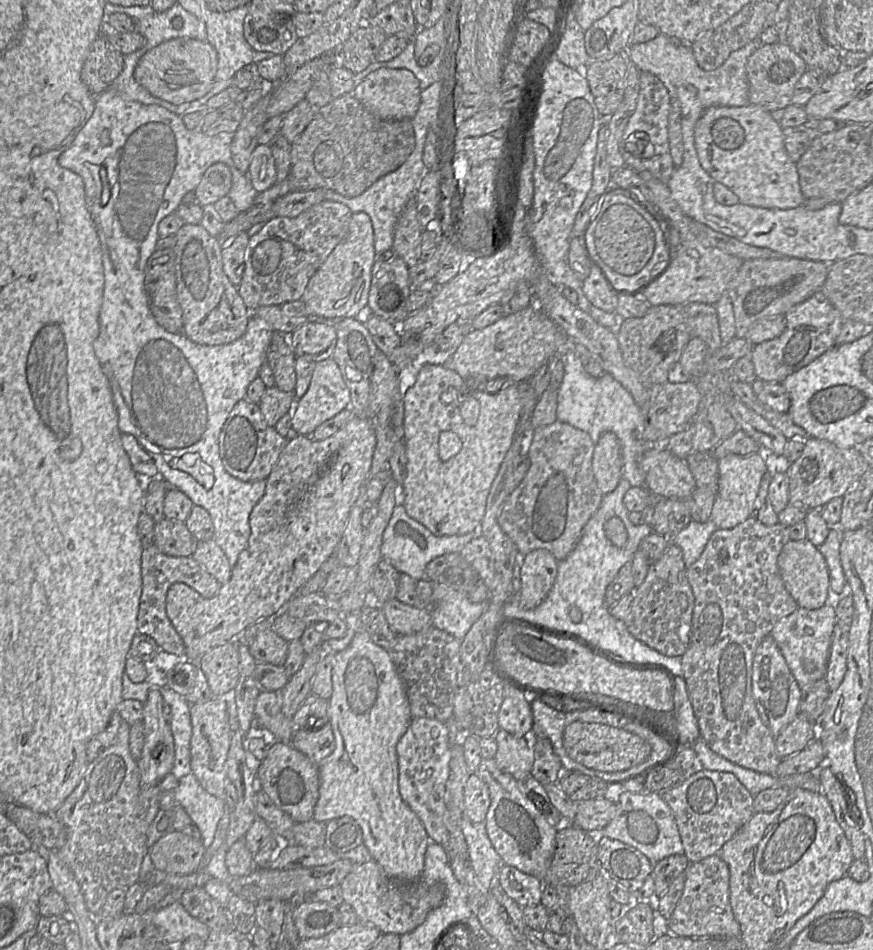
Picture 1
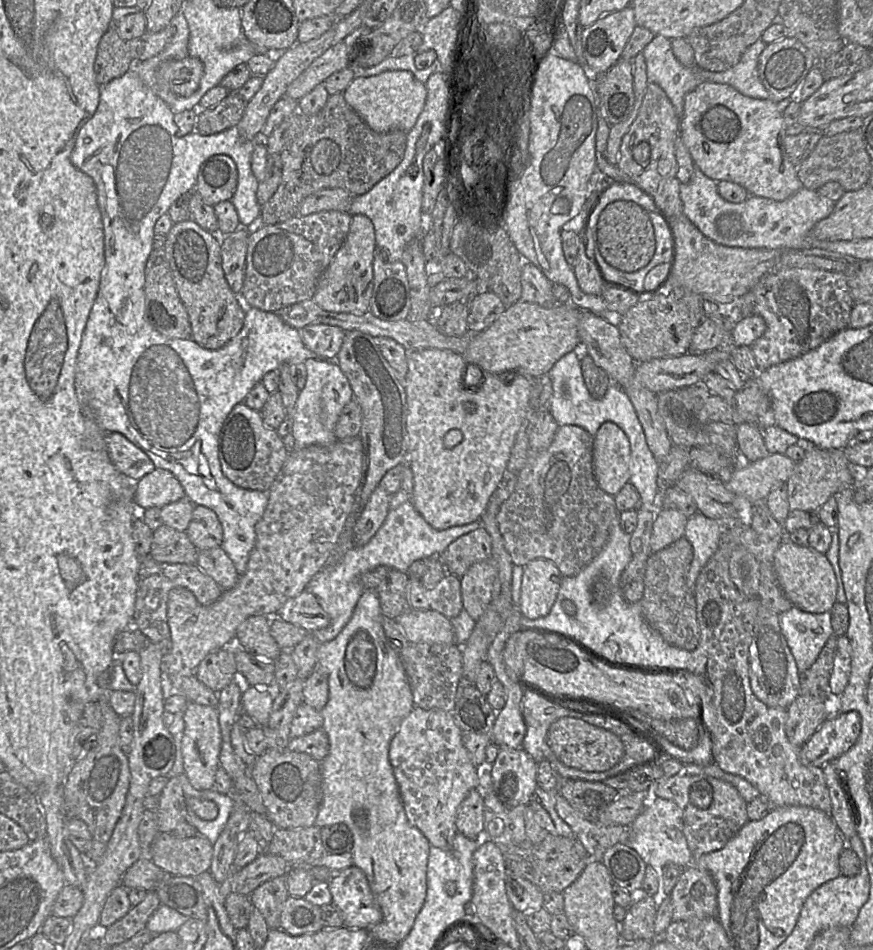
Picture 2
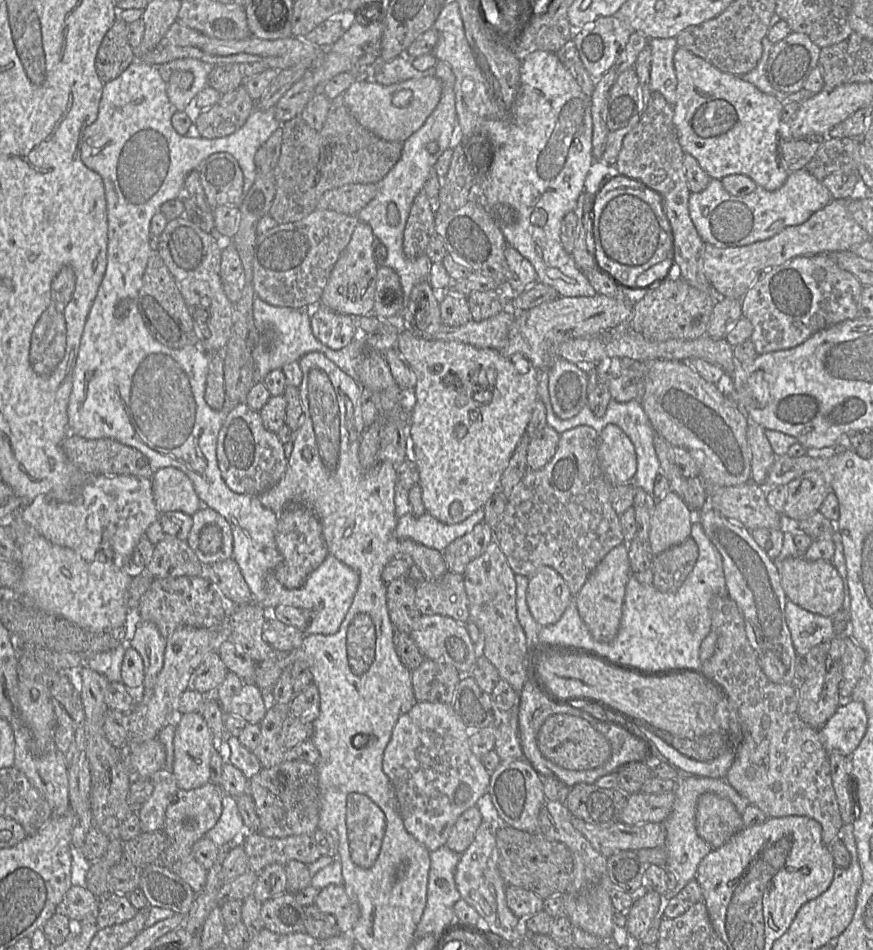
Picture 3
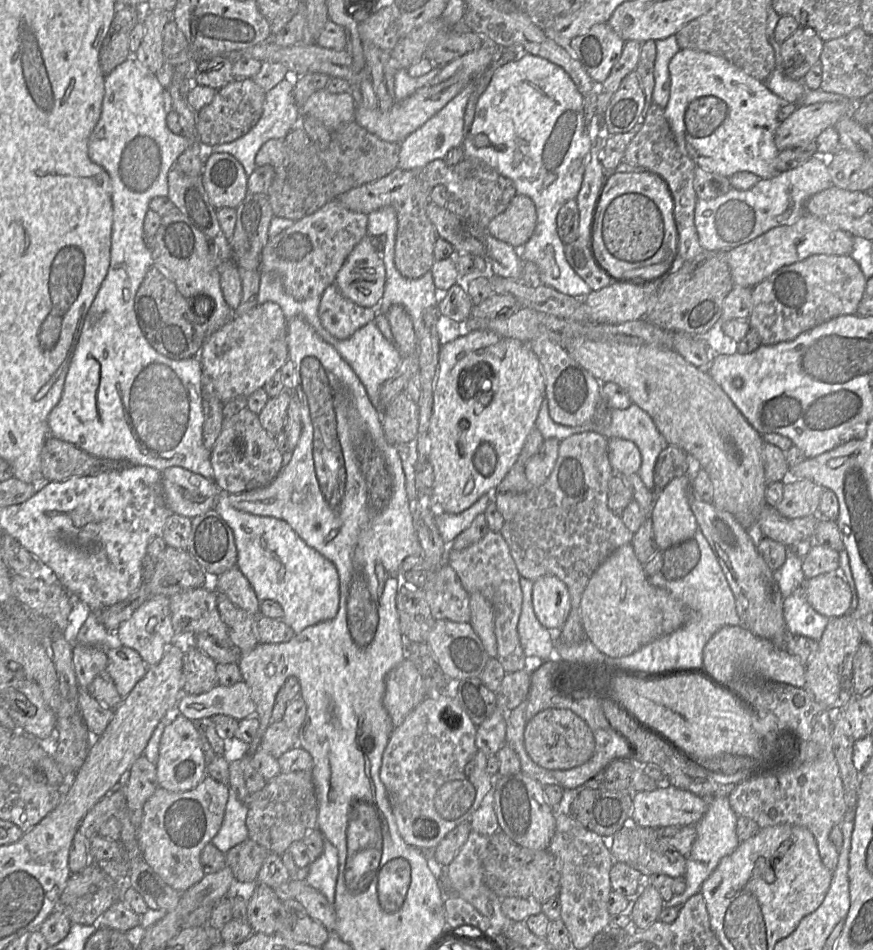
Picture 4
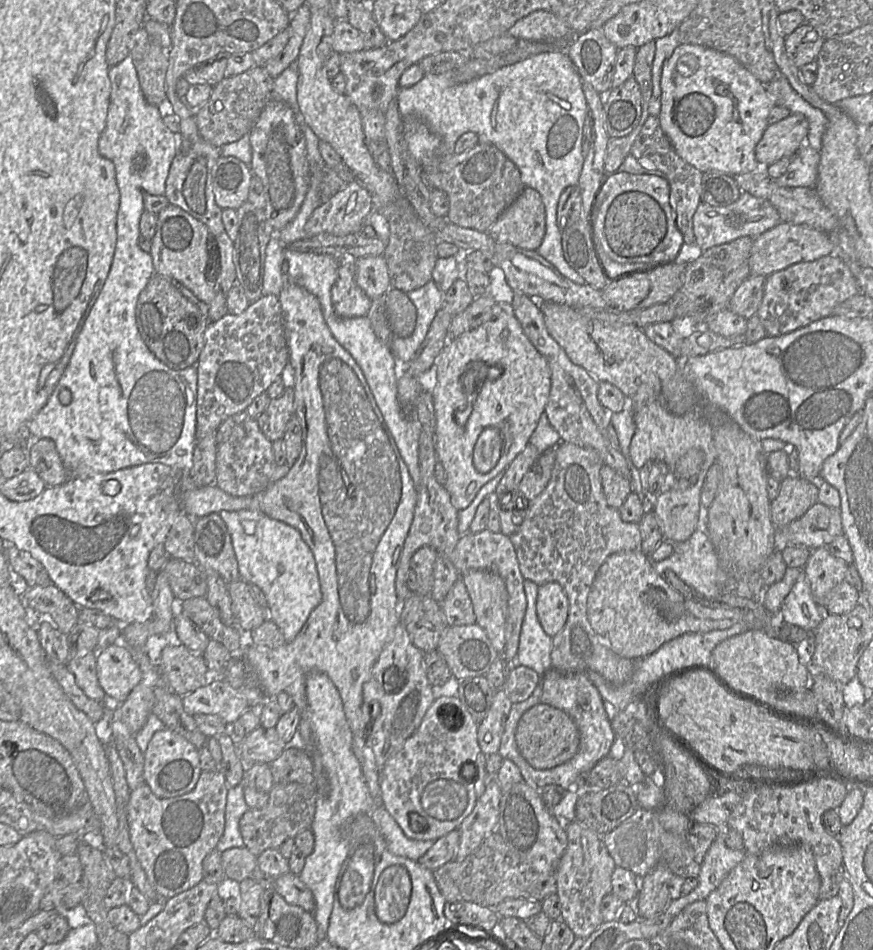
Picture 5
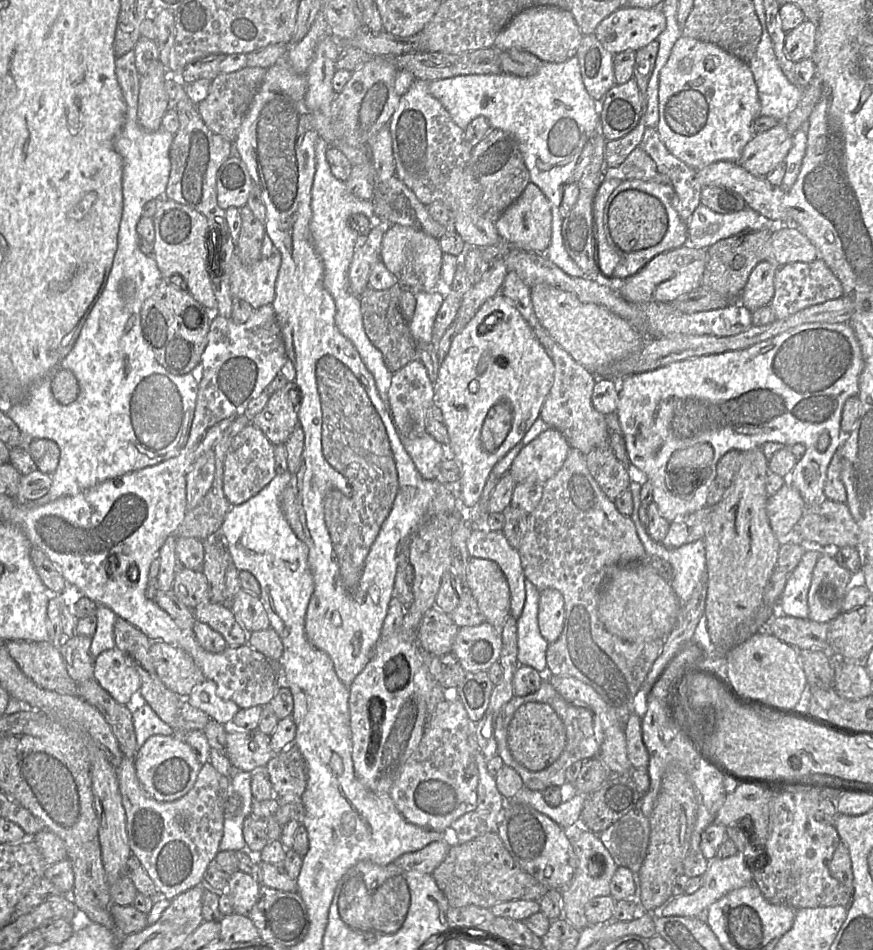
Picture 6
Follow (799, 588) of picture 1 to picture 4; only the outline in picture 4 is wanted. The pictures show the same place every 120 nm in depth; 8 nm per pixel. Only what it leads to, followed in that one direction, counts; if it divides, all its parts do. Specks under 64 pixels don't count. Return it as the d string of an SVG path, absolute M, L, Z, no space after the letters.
M840 572L808 579L801 591L812 608L829 619L842 617L850 611L851 589Z

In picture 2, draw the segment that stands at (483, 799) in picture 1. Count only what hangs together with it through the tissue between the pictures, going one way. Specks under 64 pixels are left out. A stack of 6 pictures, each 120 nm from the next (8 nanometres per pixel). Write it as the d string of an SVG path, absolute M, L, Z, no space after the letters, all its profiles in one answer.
M474 789L457 809L456 830L470 839L482 836L484 829L484 802L481 789Z

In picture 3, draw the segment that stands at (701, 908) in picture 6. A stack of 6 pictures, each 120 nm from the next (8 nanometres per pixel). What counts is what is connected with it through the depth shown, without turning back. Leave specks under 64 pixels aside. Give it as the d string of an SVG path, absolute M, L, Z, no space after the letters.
M681 775L676 780L675 800L672 811L663 821L666 830L666 839L664 848L667 854L666 872L672 872L677 880L677 886L674 890L668 890L663 897L664 901L674 898L691 880L695 879L698 866L702 859L713 849L696 832L695 816L698 798L704 793L715 793L723 798L730 800L736 807L740 815L744 814L749 802L743 798L726 779L715 779L709 777L700 777L694 775Z

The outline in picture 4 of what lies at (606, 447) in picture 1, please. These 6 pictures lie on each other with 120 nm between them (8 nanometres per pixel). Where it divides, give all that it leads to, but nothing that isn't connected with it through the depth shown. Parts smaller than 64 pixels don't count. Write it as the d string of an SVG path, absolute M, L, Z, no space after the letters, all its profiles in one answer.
M608 440L608 459L615 475L637 474L641 465L638 447L630 440Z

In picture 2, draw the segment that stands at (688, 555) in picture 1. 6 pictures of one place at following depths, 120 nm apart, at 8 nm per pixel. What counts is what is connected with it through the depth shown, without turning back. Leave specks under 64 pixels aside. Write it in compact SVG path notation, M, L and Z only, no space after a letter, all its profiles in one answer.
M697 512L687 521L684 538L693 548L693 560L687 574L687 587L695 589L697 577L719 547L723 523Z

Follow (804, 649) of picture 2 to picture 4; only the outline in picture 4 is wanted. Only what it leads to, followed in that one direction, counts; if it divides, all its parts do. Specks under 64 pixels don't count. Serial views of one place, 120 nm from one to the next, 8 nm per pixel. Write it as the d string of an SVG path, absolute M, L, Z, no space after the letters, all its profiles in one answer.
M801 590L784 599L783 615L788 632L819 641L830 619L815 611Z

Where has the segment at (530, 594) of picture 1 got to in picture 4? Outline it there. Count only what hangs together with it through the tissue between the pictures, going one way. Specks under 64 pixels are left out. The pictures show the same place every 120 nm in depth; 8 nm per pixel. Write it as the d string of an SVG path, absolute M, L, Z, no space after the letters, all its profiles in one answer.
M551 574L537 578L532 586L532 605L541 625L557 633L570 613L571 602L567 586Z

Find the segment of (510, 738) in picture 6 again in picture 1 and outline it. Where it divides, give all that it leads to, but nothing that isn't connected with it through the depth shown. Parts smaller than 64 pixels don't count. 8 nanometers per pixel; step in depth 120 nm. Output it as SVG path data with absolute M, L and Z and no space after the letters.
M574 721L563 732L567 755L585 767L602 772L620 772L644 762L650 755L650 744L624 729L605 724Z

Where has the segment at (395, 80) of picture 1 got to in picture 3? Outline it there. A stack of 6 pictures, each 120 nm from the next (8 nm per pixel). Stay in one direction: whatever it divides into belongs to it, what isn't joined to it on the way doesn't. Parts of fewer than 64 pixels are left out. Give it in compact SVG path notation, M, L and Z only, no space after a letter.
M435 76L391 85L382 85L373 79L356 79L344 92L343 101L363 128L383 140L404 143L423 126L438 105L441 93L441 82Z

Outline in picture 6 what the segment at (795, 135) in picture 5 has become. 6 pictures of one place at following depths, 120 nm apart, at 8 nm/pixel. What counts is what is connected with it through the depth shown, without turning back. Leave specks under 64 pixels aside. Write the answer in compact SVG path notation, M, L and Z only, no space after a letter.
M779 122L771 129L754 135L744 147L738 163L751 174L758 177L765 177L786 159L792 147L793 135L789 134L785 123Z

